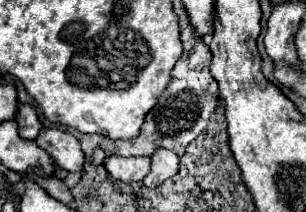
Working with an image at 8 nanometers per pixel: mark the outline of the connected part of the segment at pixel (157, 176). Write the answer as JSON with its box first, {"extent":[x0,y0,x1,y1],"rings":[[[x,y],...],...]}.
{"extent":[142,148,178,188],"rings":[[[158,148],[152,154],[152,168],[148,172],[148,176],[142,180],[142,184],[146,188],[156,188],[160,186],[164,180],[172,178],[178,172],[178,154],[166,148]]]}

